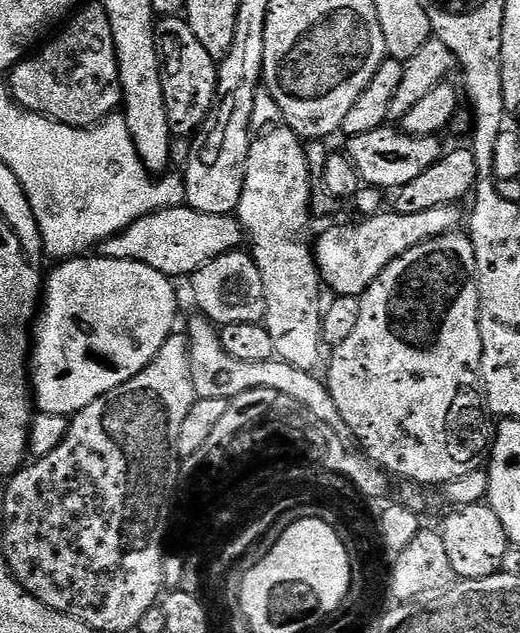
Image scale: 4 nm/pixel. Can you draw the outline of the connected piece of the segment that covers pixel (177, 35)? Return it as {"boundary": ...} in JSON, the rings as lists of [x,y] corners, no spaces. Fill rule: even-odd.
{"boundary":[[[184,17],[161,18],[153,27],[155,32],[155,52],[159,56],[159,76],[163,88],[163,104],[167,108],[167,124],[170,135],[188,139],[196,135],[201,125],[209,118],[209,111],[217,101],[217,68],[218,63],[211,54],[199,44],[195,32],[191,32]]]}

